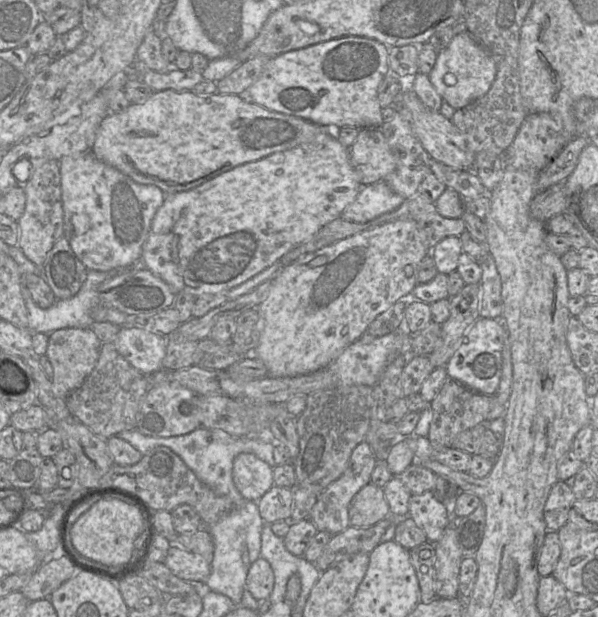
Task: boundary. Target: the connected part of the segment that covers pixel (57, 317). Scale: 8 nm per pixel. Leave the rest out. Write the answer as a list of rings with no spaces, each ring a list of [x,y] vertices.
[[[139,258],[138,260],[136,260],[135,262],[133,262],[128,266],[117,267],[105,272],[97,270],[88,270],[87,278],[76,295],[68,299],[57,299],[51,307],[46,309],[41,308],[37,304],[35,304],[34,300],[31,297],[29,289],[24,284],[24,278],[23,278],[21,290],[22,290],[22,296],[25,300],[26,308],[28,310],[28,320],[29,320],[28,329],[33,333],[41,332],[45,334],[50,334],[51,332],[61,328],[88,328],[93,322],[95,322],[94,318],[92,317],[93,310],[97,308],[99,305],[101,305],[98,292],[99,284],[104,280],[110,279],[114,276],[122,275],[127,272],[136,272],[144,269],[147,269],[146,264],[142,258]]]

